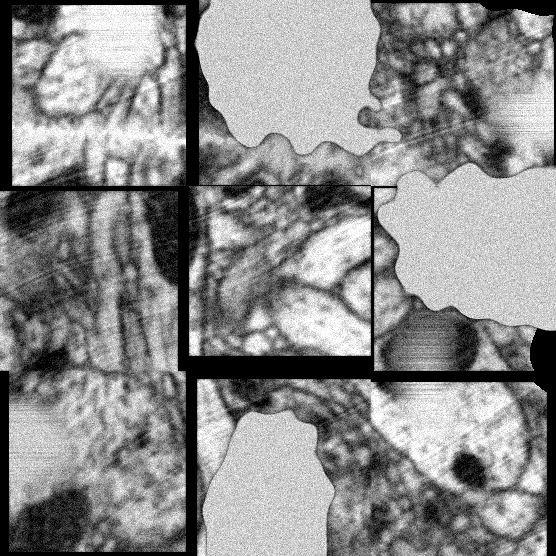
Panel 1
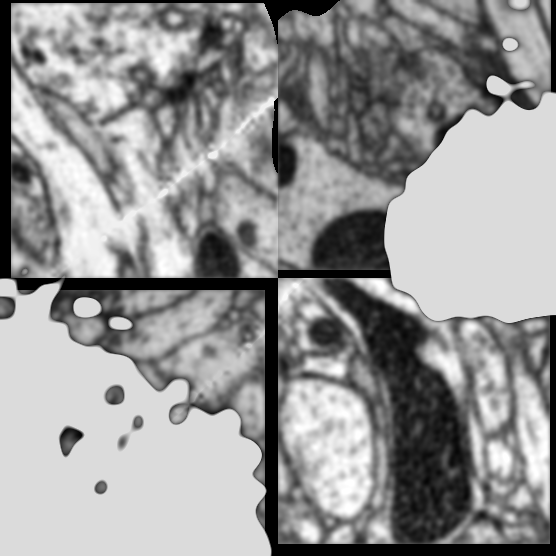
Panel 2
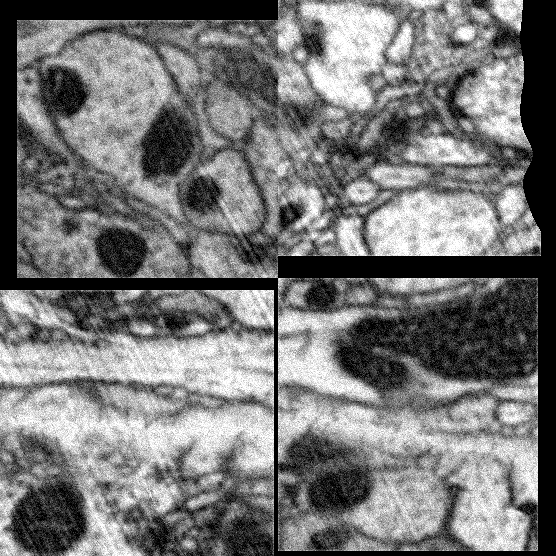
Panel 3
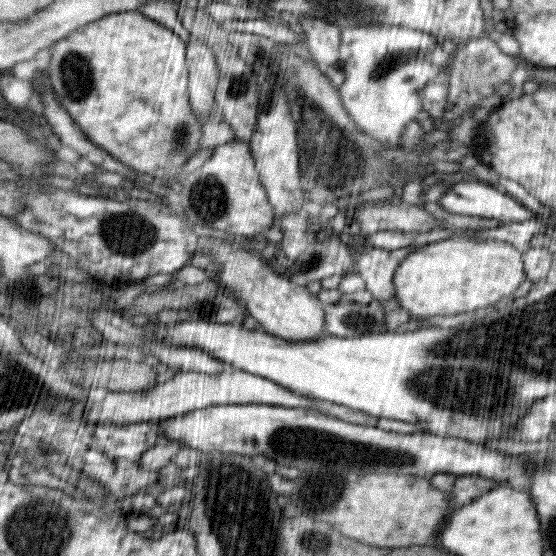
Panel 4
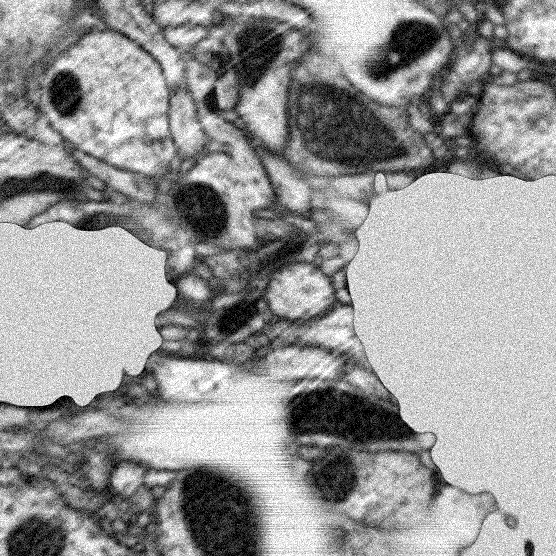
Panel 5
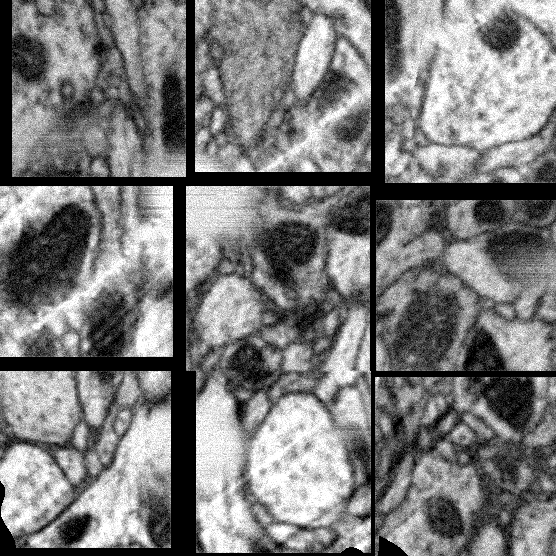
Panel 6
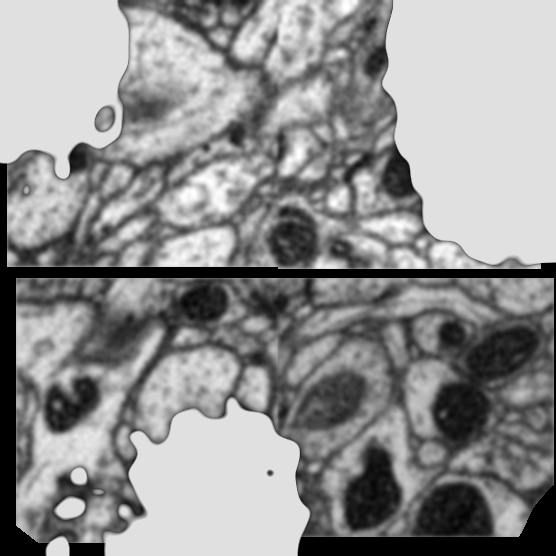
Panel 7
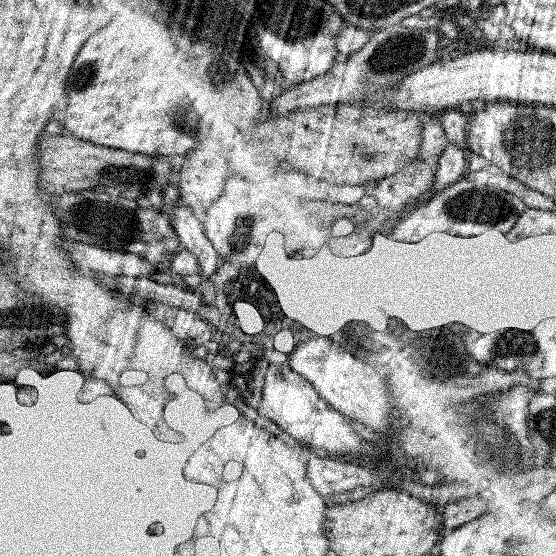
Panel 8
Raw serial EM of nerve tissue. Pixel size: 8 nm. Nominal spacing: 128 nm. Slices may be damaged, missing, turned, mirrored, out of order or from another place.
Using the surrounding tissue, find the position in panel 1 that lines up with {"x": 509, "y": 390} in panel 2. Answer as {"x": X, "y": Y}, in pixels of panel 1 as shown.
{"x": 134, "y": 86}

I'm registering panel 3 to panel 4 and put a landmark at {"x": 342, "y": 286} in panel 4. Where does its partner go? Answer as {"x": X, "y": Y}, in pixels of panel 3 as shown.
{"x": 310, "y": 242}

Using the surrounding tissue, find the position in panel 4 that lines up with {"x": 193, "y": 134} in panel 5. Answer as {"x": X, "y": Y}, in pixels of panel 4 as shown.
{"x": 209, "y": 125}

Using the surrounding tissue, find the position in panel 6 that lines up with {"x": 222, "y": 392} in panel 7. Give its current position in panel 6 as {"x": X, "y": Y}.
{"x": 323, "y": 431}

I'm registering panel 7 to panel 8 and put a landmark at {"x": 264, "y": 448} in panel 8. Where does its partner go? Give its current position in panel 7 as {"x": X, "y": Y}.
{"x": 169, "y": 151}

